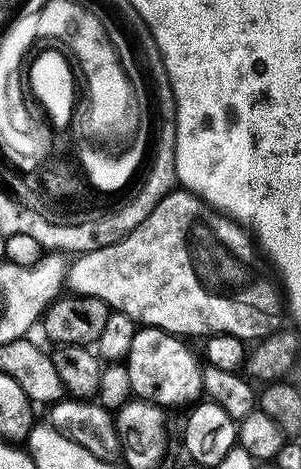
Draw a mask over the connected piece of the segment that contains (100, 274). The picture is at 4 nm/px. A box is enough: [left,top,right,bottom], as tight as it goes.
[67,190,284,342]

